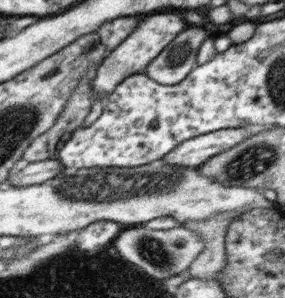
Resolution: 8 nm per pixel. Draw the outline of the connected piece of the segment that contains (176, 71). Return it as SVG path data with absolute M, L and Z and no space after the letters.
M203 26L181 31L145 68L145 75L159 84L172 85L187 78L195 67L195 54L207 38Z

